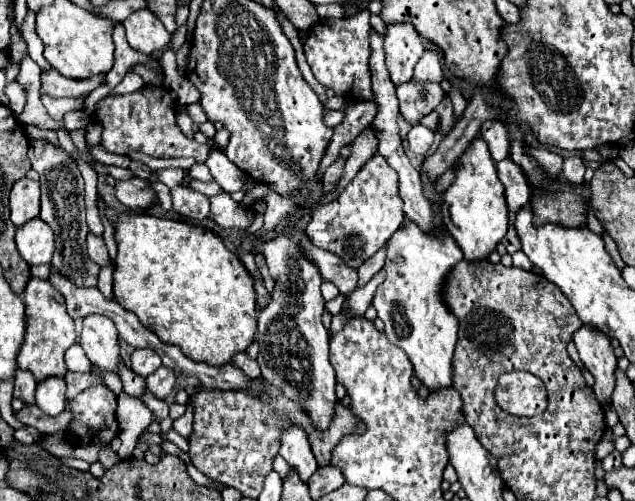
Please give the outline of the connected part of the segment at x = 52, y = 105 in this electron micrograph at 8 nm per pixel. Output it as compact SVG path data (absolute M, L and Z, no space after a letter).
M43 96L41 102L43 102L43 106L49 112L49 116L55 122L63 122L63 116L69 110L81 110L83 108L85 96L79 96L79 98L51 98L51 96Z

